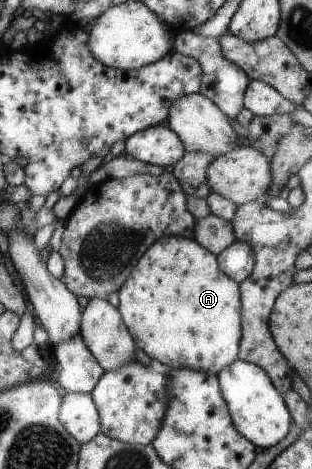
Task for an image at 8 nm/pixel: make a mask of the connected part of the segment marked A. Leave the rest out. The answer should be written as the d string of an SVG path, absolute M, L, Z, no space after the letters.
M167 236L153 244L118 296L118 307L137 347L154 360L172 369L196 369L218 376L239 359L243 342L241 283L224 273L215 253L195 238Z

